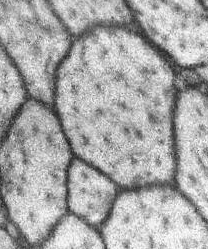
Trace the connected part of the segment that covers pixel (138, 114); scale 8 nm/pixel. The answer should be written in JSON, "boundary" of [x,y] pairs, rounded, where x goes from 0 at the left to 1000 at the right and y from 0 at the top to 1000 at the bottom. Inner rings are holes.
{"boundary":[[[466,100],[351,165],[351,213],[293,261],[274,438],[313,486],[313,534],[351,566],[351,614],[428,663],[466,663],[486,695],[524,695],[591,759],[639,759],[716,735],[822,735],[841,703],[841,598],[832,598],[832,430],[841,341],[832,277],[764,221],[764,205],[678,141],[591,108]]]}

